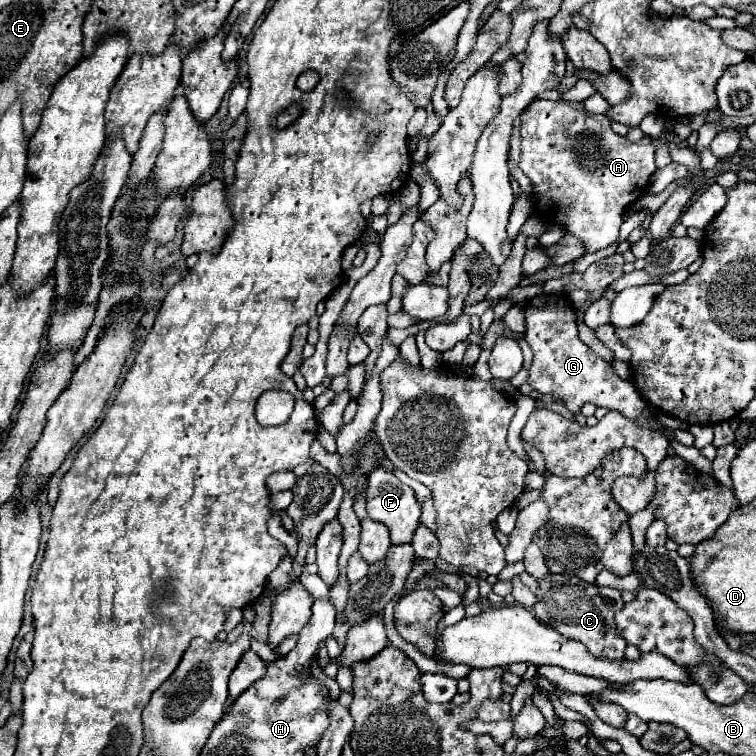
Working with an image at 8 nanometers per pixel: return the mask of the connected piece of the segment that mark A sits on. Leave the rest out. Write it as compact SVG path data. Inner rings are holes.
M534 100L522 114L520 136L520 170L532 180L538 212L544 210L545 212L540 212L542 216L552 216L556 222L566 226L568 234L582 238L588 252L596 252L616 244L624 210L628 208L628 204L646 194L650 174L654 172L654 146L650 144L650 138L644 136L644 140L632 144L628 142L628 138L612 132L610 120L606 116L586 112L582 102L564 100Z

